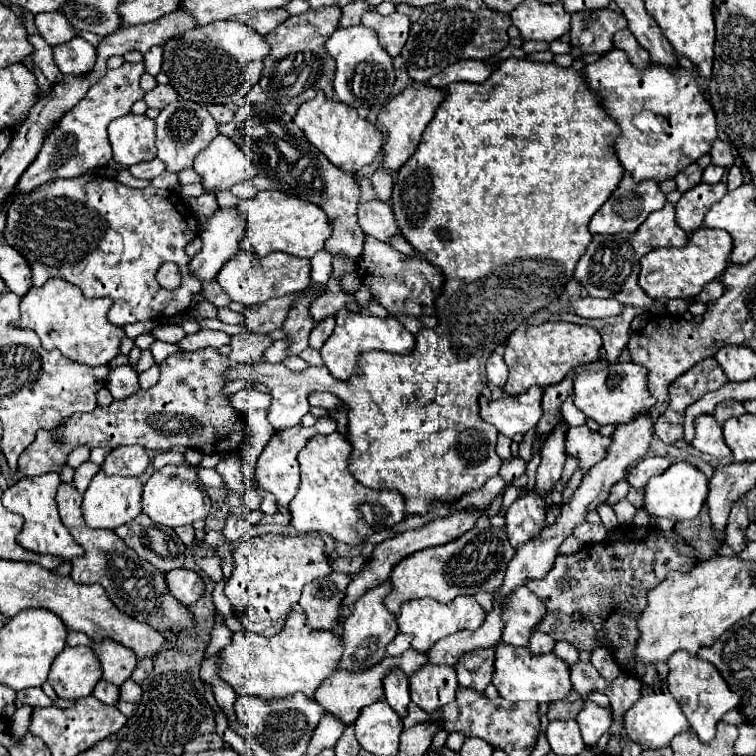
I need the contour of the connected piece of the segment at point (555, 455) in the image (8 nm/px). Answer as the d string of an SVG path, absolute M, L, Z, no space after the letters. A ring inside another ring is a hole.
M566 423L558 425L542 445L542 463L538 465L536 471L536 485L534 491L542 497L546 497L554 485L562 477L562 467L564 467L564 433L566 433Z

